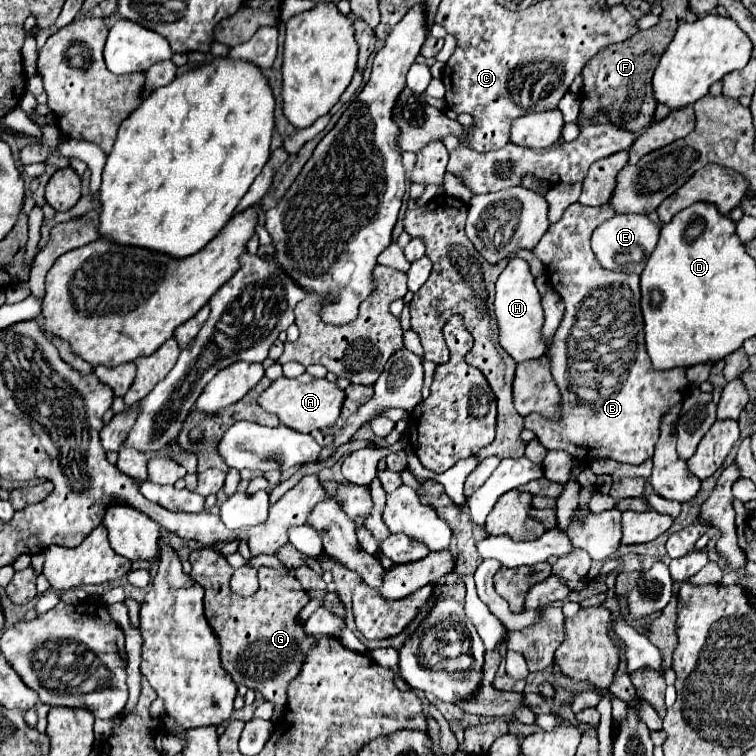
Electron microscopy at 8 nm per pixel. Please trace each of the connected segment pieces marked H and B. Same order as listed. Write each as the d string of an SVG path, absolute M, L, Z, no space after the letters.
M515 257L509 261L509 265L503 269L497 281L497 293L495 293L495 319L499 329L499 345L515 359L515 363L537 359L547 351L547 345L543 343L541 327L543 327L543 309L541 309L541 295L535 287L535 279L529 273L529 265Z
M573 203L567 207L563 217L547 229L533 249L547 269L551 287L565 303L563 321L555 333L553 347L549 349L551 373L561 393L561 413L555 419L547 419L541 413L531 413L525 417L525 429L531 429L547 451L561 449L573 459L581 461L613 459L619 463L639 465L651 459L655 451L655 439L659 439L659 419L663 417L663 411L667 411L671 403L681 403L689 385L685 379L685 369L677 367L675 371L655 371L651 359L647 359L643 315L639 305L639 275L607 271L599 265L591 251L589 237L593 229L613 215L615 211L609 205L583 207Z

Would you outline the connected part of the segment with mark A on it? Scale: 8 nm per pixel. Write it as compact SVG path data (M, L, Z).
M303 373L295 379L287 379L287 377L275 379L259 395L259 405L265 411L275 413L279 417L281 425L295 429L299 433L311 433L313 429L331 427L337 421L341 405L343 405L343 391L335 383L329 383L327 379L315 379L315 377L309 377L307 373Z

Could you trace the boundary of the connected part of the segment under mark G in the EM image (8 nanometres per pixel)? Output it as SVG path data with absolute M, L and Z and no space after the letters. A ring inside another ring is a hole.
M207 547L195 549L191 553L189 561L193 565L193 569L189 573L191 579L195 579L195 583L199 583L205 589L205 597L203 597L205 617L207 617L211 631L219 639L219 645L221 645L219 655L221 655L223 669L231 677L237 677L237 681L241 685L253 687L255 691L261 691L267 701L273 701L275 703L273 721L277 721L279 715L283 715L285 705L287 705L287 685L299 673L299 667L303 665L307 651L311 651L311 647L315 647L315 639L303 633L303 625L295 623L297 613L309 603L307 593L303 591L301 583L291 573L281 575L279 571L275 571L271 567L259 567L259 591L251 597L241 597L241 595L235 595L229 587L229 579L233 575L233 569L227 567L227 559L219 551L207 549Z

